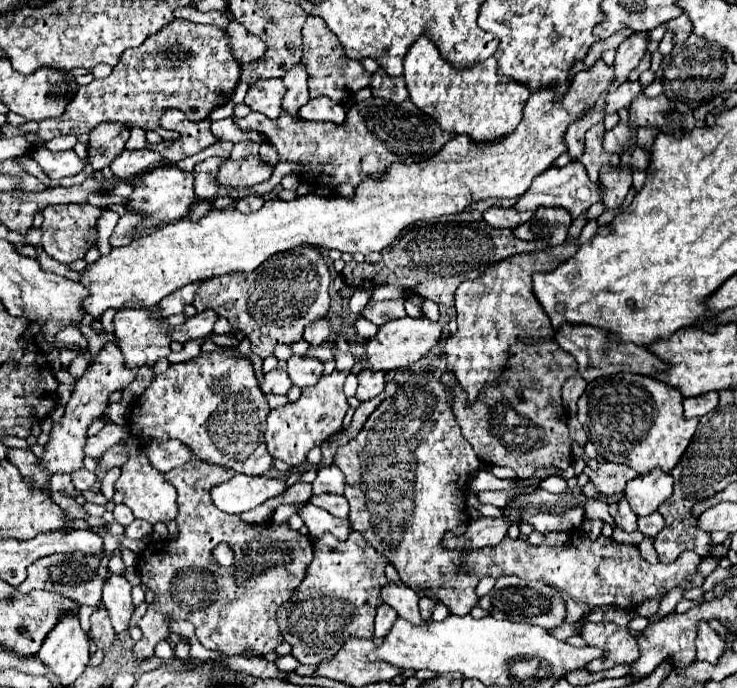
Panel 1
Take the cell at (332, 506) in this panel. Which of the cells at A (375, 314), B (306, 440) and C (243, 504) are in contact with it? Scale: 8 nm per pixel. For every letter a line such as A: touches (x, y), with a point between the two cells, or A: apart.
A: apart
B: apart
C: apart

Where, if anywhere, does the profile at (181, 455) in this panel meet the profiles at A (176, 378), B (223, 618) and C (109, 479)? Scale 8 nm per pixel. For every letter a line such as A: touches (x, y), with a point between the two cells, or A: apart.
A: touches (173, 439)
B: touches (178, 466)
C: apart

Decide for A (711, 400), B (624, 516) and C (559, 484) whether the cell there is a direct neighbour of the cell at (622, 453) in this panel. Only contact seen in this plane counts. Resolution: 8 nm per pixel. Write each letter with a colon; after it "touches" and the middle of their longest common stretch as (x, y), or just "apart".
A: touches (683, 411)
B: apart
C: apart

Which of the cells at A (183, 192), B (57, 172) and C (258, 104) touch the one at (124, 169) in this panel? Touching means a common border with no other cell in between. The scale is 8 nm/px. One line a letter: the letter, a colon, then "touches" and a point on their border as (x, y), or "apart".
A: touches (152, 170)
B: apart
C: apart

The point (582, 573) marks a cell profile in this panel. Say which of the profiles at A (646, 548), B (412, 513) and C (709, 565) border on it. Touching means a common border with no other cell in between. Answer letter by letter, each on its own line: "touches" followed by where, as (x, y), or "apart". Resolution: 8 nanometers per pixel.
A: touches (644, 558)
B: touches (465, 569)
C: touches (700, 572)

